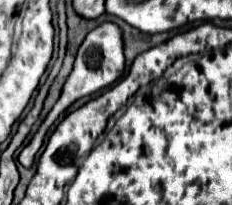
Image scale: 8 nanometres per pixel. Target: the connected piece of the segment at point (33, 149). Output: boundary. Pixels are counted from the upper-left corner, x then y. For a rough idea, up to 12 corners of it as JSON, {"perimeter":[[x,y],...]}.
{"perimeter":[[102,23],[82,41],[60,99],[30,143],[24,167],[50,125],[74,101],[112,85],[124,71],[122,33]]}

